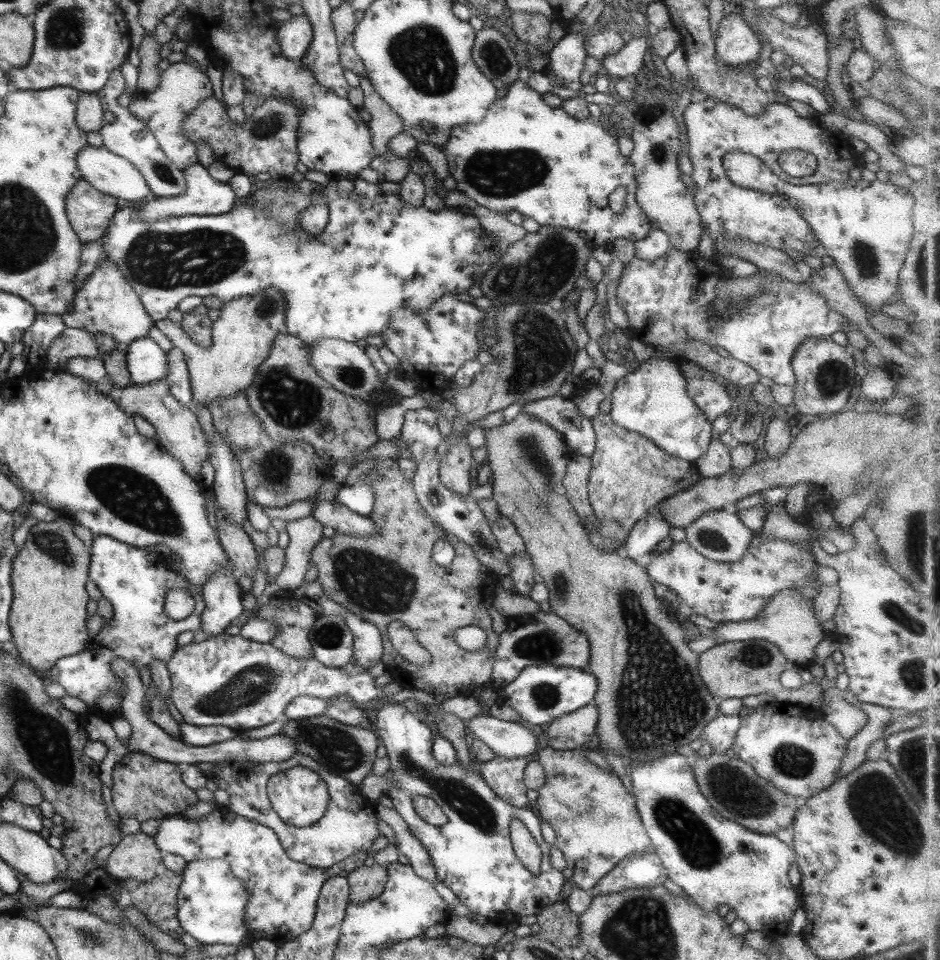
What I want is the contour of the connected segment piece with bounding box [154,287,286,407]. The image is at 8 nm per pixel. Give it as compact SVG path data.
M271 287L223 303L217 319L212 322L211 347L189 344L180 326L169 319L157 320L154 326L183 353L192 400L207 407L209 402L229 398L240 390L244 392L254 382L256 370L268 357L272 343L277 336L286 334L284 310L281 293Z

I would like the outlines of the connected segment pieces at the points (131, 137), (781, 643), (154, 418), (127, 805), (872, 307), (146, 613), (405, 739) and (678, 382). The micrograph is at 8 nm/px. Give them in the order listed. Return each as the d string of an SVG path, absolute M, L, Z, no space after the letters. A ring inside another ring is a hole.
M119 68L113 70L107 82L95 96L101 101L103 114L111 112L114 115L114 121L111 123L104 122L99 128L99 133L102 136L102 145L111 153L120 156L130 162L137 172L142 176L149 188L151 194L155 198L175 197L183 194L185 191L185 180L182 170L179 170L171 160L169 160L163 151L158 147L155 137L151 134L147 126L139 121L128 108L122 108L118 105L118 96L125 92L125 82Z
M781 590L772 597L771 601L765 602L765 607L763 607L763 611L758 614L756 622L752 623L749 620L739 622L729 621L721 623L719 627L715 627L711 630L702 631L702 634L705 632L712 632L712 634L715 635L715 638L723 640L723 643L755 639L766 640L767 642L774 644L782 652L782 655L786 658L789 665L794 666L809 666L810 664L813 664L813 659L816 657L816 654L814 653L815 647L822 642L826 634L822 630L820 622L815 618L812 610L812 600L807 600L807 598L799 596L799 594L793 592L793 590Z
M164 378L148 384L130 383L127 386L117 387L112 385L109 393L103 394L109 397L125 414L138 414L154 426L155 437L159 444L181 463L183 472L191 478L199 480L201 464L206 460L209 449L205 442L205 435L197 424L195 414L188 408L179 404L168 391L168 384Z
M127 751L119 761L115 762L111 772L111 802L118 819L133 818L137 822L145 820L163 820L197 804L195 791L182 783L181 767L170 762L157 760L152 756Z
M736 150L726 152L722 156L722 167L734 186L755 190L763 196L774 195L784 198L809 225L815 240L823 246L824 253L833 260L833 266L841 272L849 292L858 298L867 311L877 313L884 304L898 302L900 294L897 278L914 234L912 206L915 201L911 194L908 194L904 181L893 179L882 182L875 179L869 182L863 178L858 181L849 178L843 182L829 181L819 185L791 185L775 176L756 156Z
M97 536L93 537L90 550L88 579L110 603L113 618L104 621L99 634L86 643L83 652L59 658L44 676L45 682L57 682L67 696L79 698L86 705L93 704L97 697L121 684L121 679L117 679L111 671L113 658L123 658L135 670L150 670L151 660L167 664L177 648L177 635L199 630L204 610L202 595L191 592L195 607L187 618L177 621L165 616L164 597L167 591L187 589L188 582L181 574L172 571L166 565L166 557L155 552L153 547L135 548L107 536Z
M393 700L383 701L376 707L376 724L373 727L376 736L380 736L383 746L386 748L386 756L389 760L389 768L384 774L392 787L388 790L386 796L393 803L395 813L406 822L411 834L423 845L428 852L432 865L435 869L436 880L446 886L457 897L461 904L467 906L472 914L484 916L487 919L505 918L505 912L509 912L510 925L516 923L520 916L539 914L552 902L559 900L558 894L563 884L563 875L555 870L548 861L548 844L543 840L540 831L539 816L534 809L514 808L503 802L485 781L478 775L477 763L468 764L461 767L457 762L449 766L439 764L432 757L432 744L430 737L430 728L428 724L419 721L413 713L405 711L403 704L394 703ZM417 796L426 796L432 798L448 819L447 824L443 826L431 826L424 820L421 820L413 809L412 798ZM513 817L522 822L525 828L531 833L536 845L539 847L542 861L539 865L539 874L531 874L517 860L510 841L509 825Z
M651 356L634 364L629 373L617 380L610 396L608 415L612 421L652 440L665 454L687 462L695 461L705 454L712 441L711 425L703 411L687 396L686 381L672 360Z

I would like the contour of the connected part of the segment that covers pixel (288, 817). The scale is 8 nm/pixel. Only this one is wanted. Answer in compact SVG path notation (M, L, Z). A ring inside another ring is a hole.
M293 766L283 772L271 775L266 784L271 809L279 820L287 825L303 828L315 824L325 815L329 800L328 788L324 780L310 768Z

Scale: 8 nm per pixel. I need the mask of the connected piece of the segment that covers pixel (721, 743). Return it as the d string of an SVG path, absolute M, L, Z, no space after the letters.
M718 714L705 725L701 737L711 747L712 753L724 753L727 748L732 748L739 725L738 715Z

